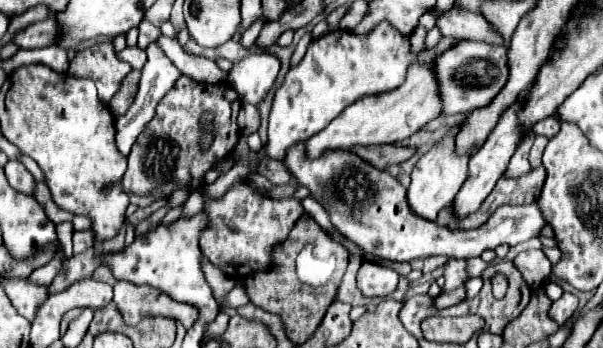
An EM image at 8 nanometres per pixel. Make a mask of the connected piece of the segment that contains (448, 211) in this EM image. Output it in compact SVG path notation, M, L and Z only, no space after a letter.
M544 167L530 169L526 175L516 177L516 179L500 177L496 187L492 189L492 193L486 197L486 201L480 205L480 209L476 213L470 213L470 215L460 219L460 217L454 217L456 213L454 213L452 205L448 205L446 209L442 209L438 213L436 223L444 225L448 229L454 229L454 231L458 231L458 229L476 229L500 205L528 205L528 203L538 201L538 193L542 191L544 177L546 177Z

